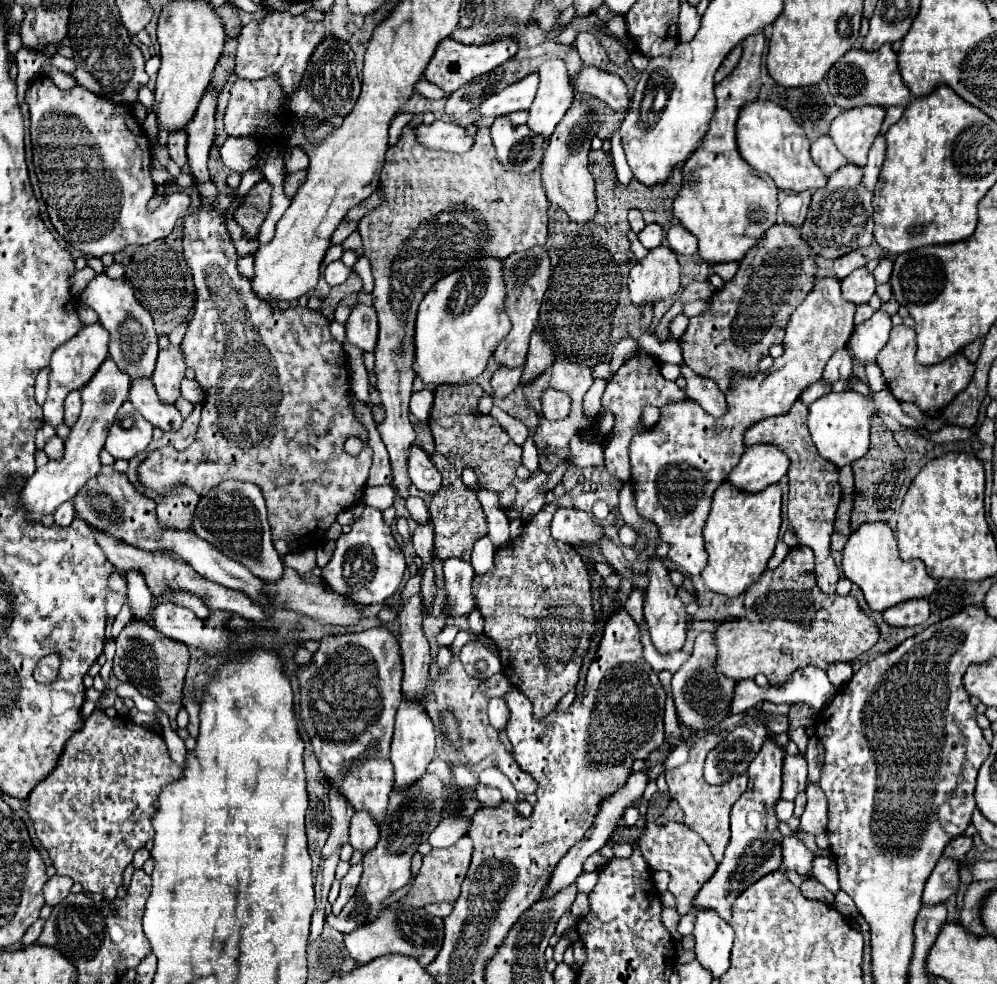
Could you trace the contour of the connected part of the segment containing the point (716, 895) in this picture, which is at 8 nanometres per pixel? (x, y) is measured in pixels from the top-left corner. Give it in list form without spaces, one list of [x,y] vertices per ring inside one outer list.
[[[769,738],[755,756],[755,760],[750,763],[747,770],[749,774],[747,792],[731,808],[731,840],[729,846],[725,848],[725,858],[715,870],[713,878],[697,892],[695,898],[697,908],[713,908],[721,914],[721,918],[729,920],[735,898],[753,882],[781,866],[783,834],[777,828],[779,820],[775,816],[775,804],[781,798],[783,758],[785,750],[773,738]]]

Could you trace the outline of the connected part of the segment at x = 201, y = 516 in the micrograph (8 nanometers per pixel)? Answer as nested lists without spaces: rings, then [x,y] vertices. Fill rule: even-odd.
[[[227,480],[225,484],[219,484],[197,504],[193,524],[195,524],[195,534],[199,538],[207,540],[225,556],[249,568],[251,574],[263,578],[265,582],[281,580],[283,562],[277,550],[273,548],[265,500],[261,496],[261,490],[255,484],[245,484],[235,480]]]

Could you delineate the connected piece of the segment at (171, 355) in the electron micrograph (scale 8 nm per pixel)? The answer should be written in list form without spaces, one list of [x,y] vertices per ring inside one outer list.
[[[177,346],[159,350],[157,366],[153,370],[153,384],[163,404],[175,404],[181,398],[179,384],[185,378],[185,370],[187,368],[185,368],[181,350]]]

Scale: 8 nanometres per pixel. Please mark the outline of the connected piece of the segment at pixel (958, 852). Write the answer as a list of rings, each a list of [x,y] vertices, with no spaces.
[[[959,836],[959,838],[951,840],[951,842],[945,846],[943,858],[949,858],[949,860],[961,860],[961,858],[965,858],[965,854],[971,850],[971,846],[973,846],[973,840],[971,840],[971,838]]]

